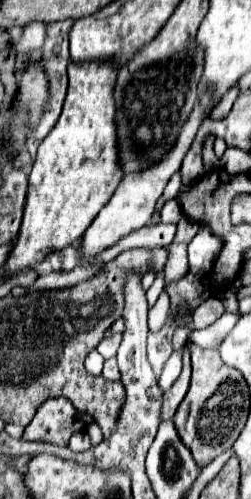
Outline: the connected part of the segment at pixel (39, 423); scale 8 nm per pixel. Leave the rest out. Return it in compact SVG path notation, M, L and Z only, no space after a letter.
M52 397L38 407L34 419L24 429L22 439L68 447L70 437L86 431L92 423L94 419L88 413L76 411L70 399Z

